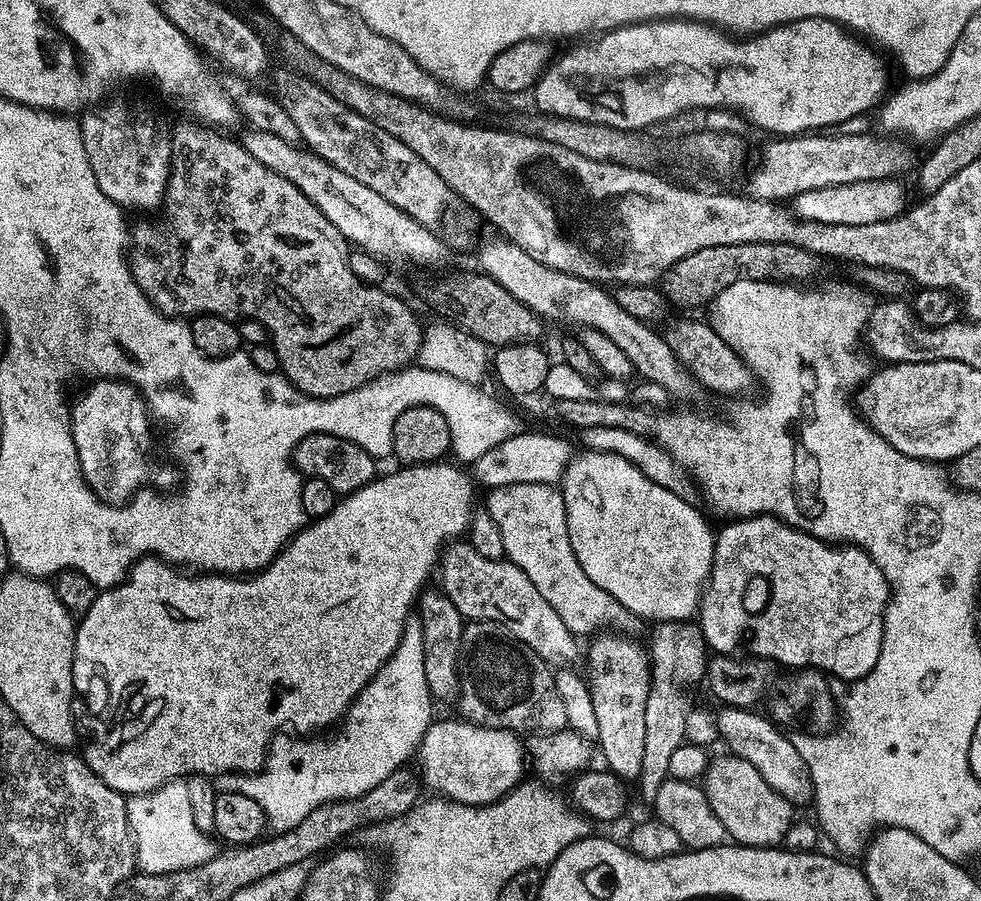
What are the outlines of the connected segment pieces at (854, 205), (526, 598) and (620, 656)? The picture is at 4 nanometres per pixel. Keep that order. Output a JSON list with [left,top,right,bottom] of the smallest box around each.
[[790,178,905,226],[438,542,582,666],[586,634,652,782]]

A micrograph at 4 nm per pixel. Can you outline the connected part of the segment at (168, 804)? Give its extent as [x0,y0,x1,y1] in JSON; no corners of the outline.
[127,779,214,874]

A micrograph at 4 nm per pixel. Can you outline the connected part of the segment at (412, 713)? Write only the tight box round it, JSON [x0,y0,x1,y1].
[238,614,434,830]

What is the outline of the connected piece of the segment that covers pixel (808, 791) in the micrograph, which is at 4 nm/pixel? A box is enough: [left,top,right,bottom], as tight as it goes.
[714,706,813,806]

